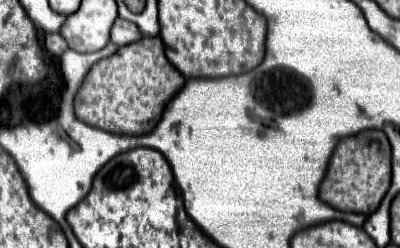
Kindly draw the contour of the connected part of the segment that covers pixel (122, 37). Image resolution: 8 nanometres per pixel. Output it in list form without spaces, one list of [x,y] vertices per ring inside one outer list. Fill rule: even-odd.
[[[117,18],[115,20],[115,26],[111,30],[111,42],[113,44],[127,46],[131,42],[137,42],[139,38],[143,38],[143,34],[141,34],[141,30],[133,22],[127,22],[123,18]]]

